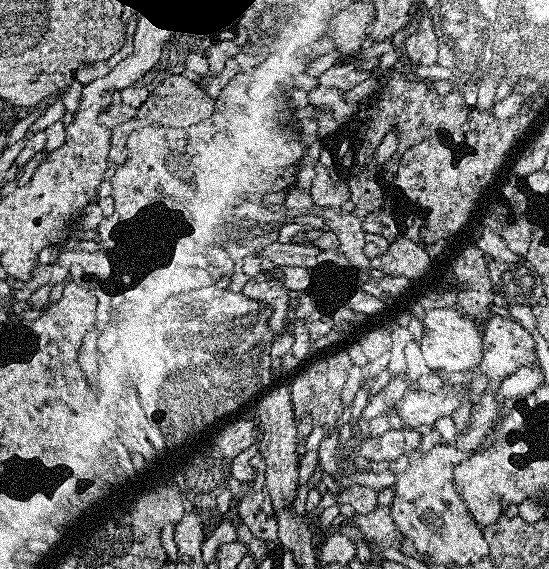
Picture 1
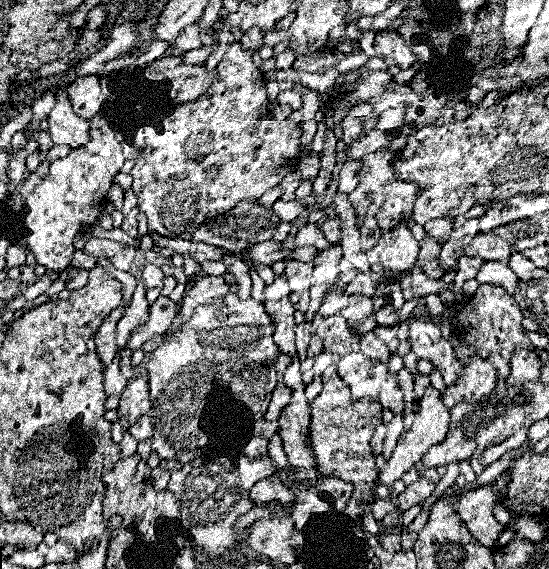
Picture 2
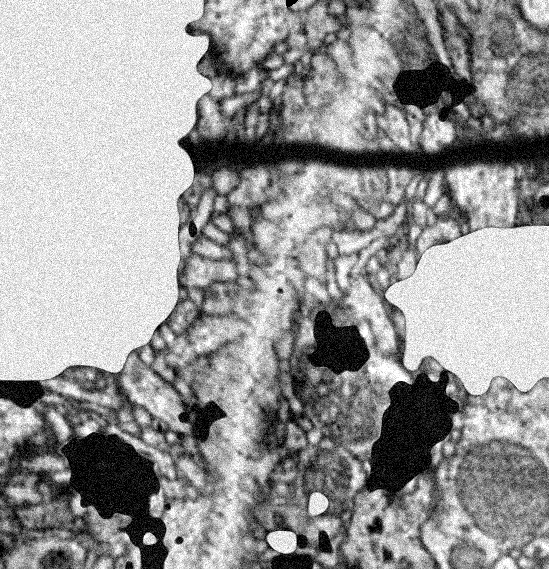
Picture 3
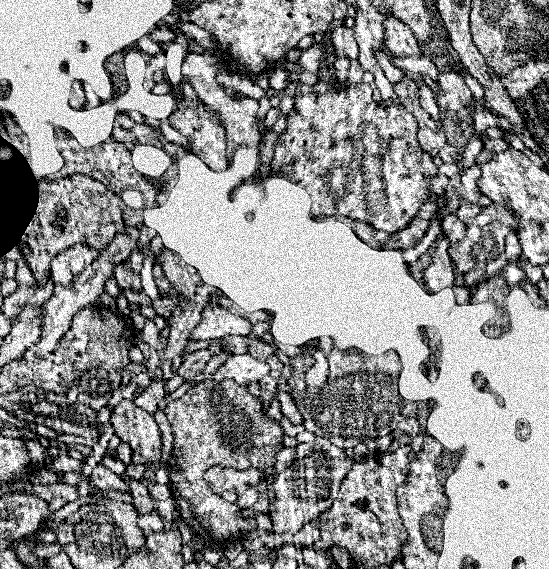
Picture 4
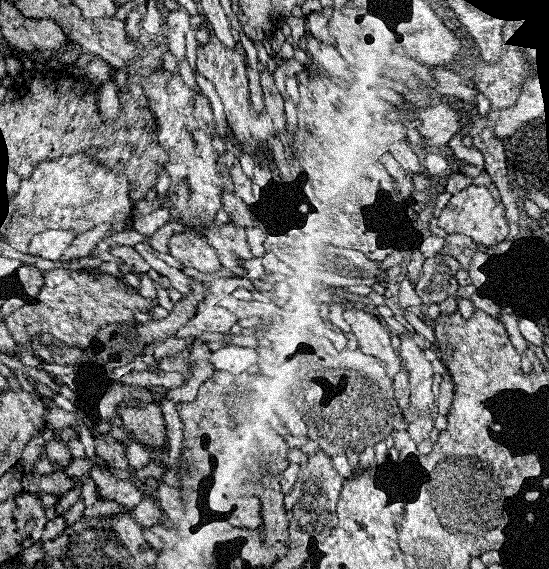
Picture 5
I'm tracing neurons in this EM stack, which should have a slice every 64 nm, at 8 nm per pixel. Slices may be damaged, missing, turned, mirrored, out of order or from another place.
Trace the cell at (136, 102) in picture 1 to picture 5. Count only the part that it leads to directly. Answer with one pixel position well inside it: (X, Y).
(403, 153)

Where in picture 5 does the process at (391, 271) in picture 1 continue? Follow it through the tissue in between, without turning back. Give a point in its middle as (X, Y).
(191, 251)

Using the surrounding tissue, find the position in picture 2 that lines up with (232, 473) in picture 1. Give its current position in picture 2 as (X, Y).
(244, 501)

